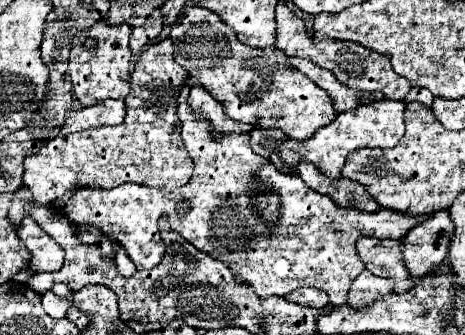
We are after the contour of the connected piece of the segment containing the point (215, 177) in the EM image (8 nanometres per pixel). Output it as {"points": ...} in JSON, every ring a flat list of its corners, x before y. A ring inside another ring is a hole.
{"points":[[184,86,178,98,182,140,194,160,194,176,186,186,172,192,150,190,140,184,122,184,108,192,80,188,66,202,66,216,70,222,100,228,102,234,116,240,126,250,138,270,154,268,162,260,164,242,158,232,158,220,168,216,172,230,184,234,190,244,208,256,226,262,254,288,260,298,284,296,296,288,314,286,328,294,330,304,338,306,348,300,350,284,364,270,356,252,356,240,360,236,402,240,414,224,430,218,422,216,416,220,386,208,374,214,340,208,328,196,308,188,300,176,284,176,270,160,254,154,248,134,212,138,208,122,194,116,190,110,186,102,188,92,190,88],[254,186,274,188,274,192,282,198,280,220,274,226,266,226,258,212,254,212,254,196,250,196]]}

